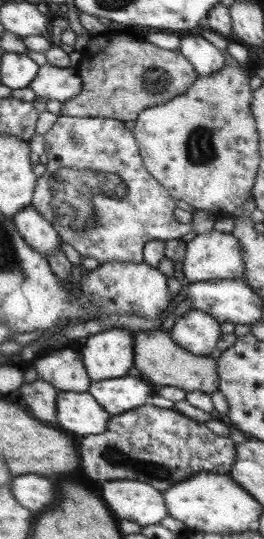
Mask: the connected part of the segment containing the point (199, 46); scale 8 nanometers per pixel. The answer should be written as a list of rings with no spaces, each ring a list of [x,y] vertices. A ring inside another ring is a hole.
[[[180,36],[178,50],[184,55],[185,60],[192,65],[197,76],[212,76],[224,66],[222,52],[199,36]]]

